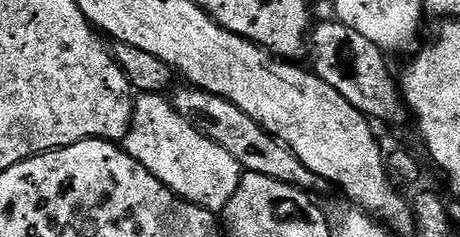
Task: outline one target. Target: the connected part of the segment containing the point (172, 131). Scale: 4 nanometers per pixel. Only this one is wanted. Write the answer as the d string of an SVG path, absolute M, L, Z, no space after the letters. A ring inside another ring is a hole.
M155 92L135 97L132 105L132 126L122 141L124 151L158 178L171 192L205 208L208 212L223 213L239 188L240 163L220 144L206 138L178 110L171 99Z

